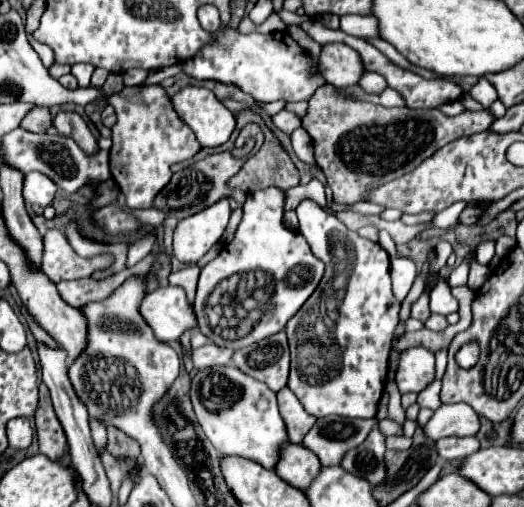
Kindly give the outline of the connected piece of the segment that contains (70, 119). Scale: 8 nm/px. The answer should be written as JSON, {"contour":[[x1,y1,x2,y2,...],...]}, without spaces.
{"contour":[[59,106,50,108,50,112,52,117,55,117,53,126,57,128,59,134,63,134,67,138,73,138,81,146,81,150,85,154,89,154,89,156,99,152,99,144,97,144,95,136,91,134,87,122,79,114,75,114,75,112,59,112]]}

